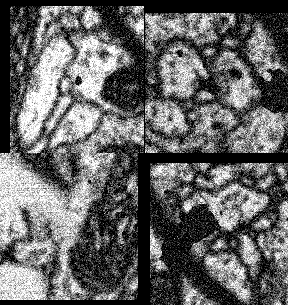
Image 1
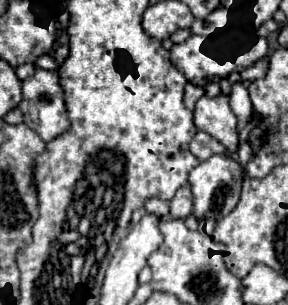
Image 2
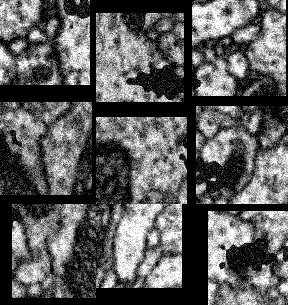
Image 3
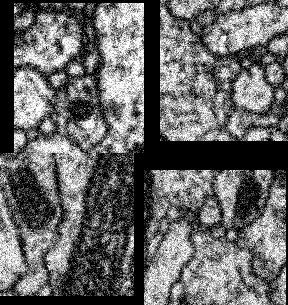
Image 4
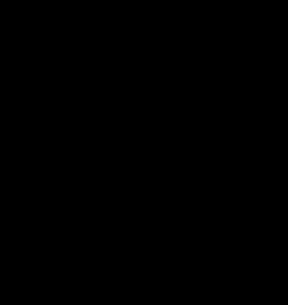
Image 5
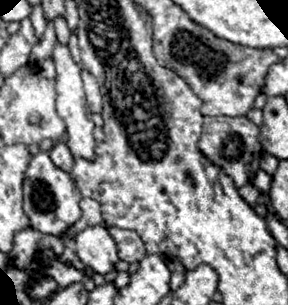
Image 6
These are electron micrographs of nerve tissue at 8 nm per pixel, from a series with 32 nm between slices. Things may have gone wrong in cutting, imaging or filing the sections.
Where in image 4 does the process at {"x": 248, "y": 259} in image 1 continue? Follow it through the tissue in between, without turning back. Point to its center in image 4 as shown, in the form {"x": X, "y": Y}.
{"x": 275, "y": 75}

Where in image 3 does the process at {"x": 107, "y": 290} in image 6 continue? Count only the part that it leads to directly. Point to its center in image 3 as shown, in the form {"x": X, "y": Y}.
{"x": 245, "y": 35}

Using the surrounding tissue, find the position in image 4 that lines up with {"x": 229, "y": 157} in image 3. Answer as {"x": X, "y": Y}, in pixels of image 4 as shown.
{"x": 242, "y": 188}

